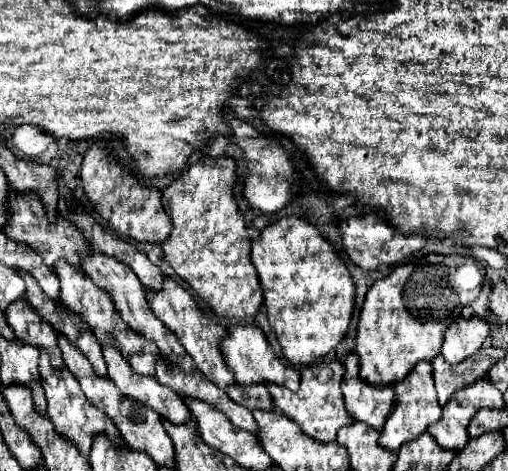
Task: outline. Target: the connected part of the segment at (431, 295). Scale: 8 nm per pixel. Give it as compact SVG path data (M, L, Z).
M425 255L425 263L407 263L399 265L389 277L379 279L365 297L361 315L359 315L359 329L357 329L357 355L361 359L361 379L371 385L397 385L405 379L405 375L415 367L419 361L433 361L439 355L443 343L443 331L459 319L465 305L469 305L479 295L477 289L459 289L455 283L455 273L461 265L471 263L471 257L463 255Z

